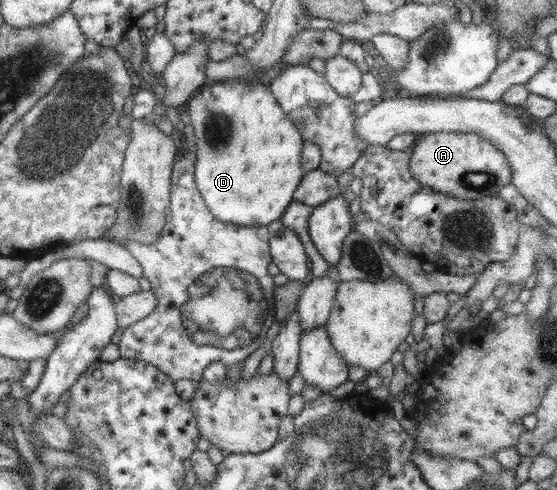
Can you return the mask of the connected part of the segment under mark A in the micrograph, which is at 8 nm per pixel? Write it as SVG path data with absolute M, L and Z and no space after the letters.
M435 132L414 135L409 172L412 178L436 192L459 199L496 195L511 180L506 157L485 138L473 132Z

